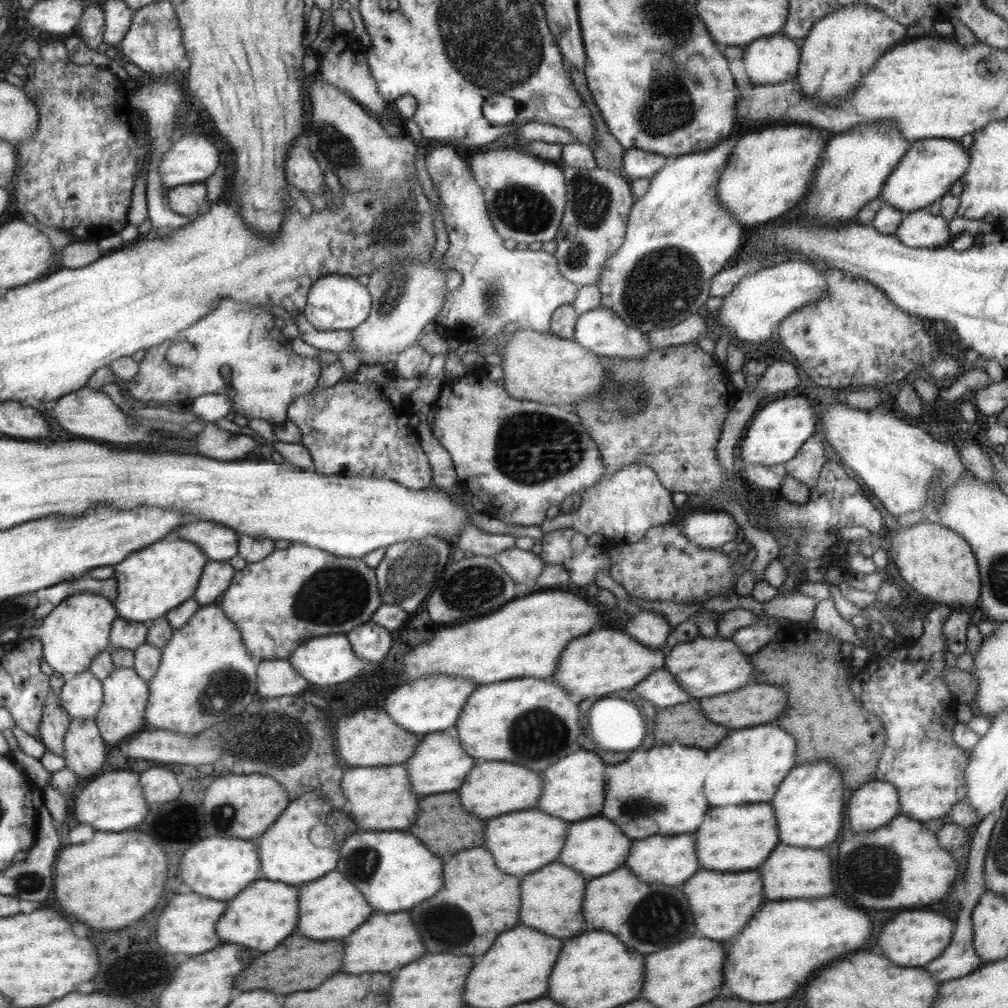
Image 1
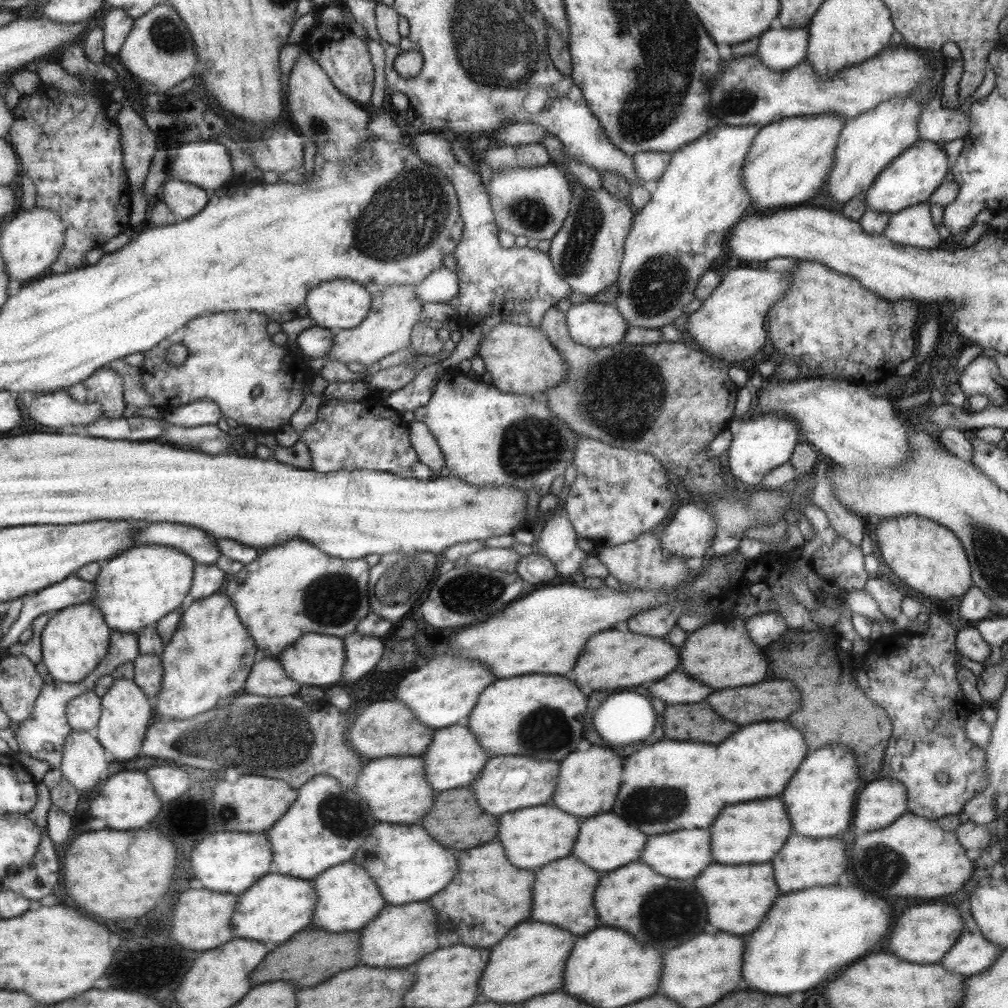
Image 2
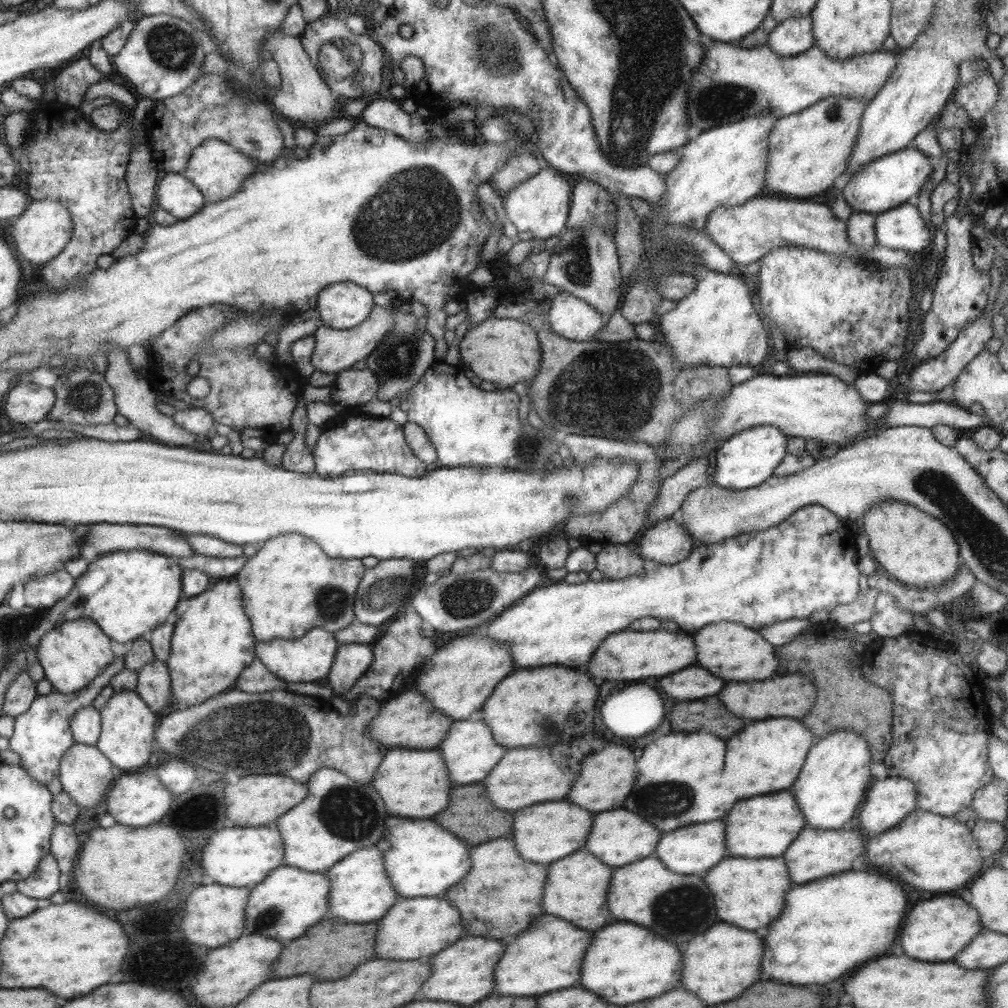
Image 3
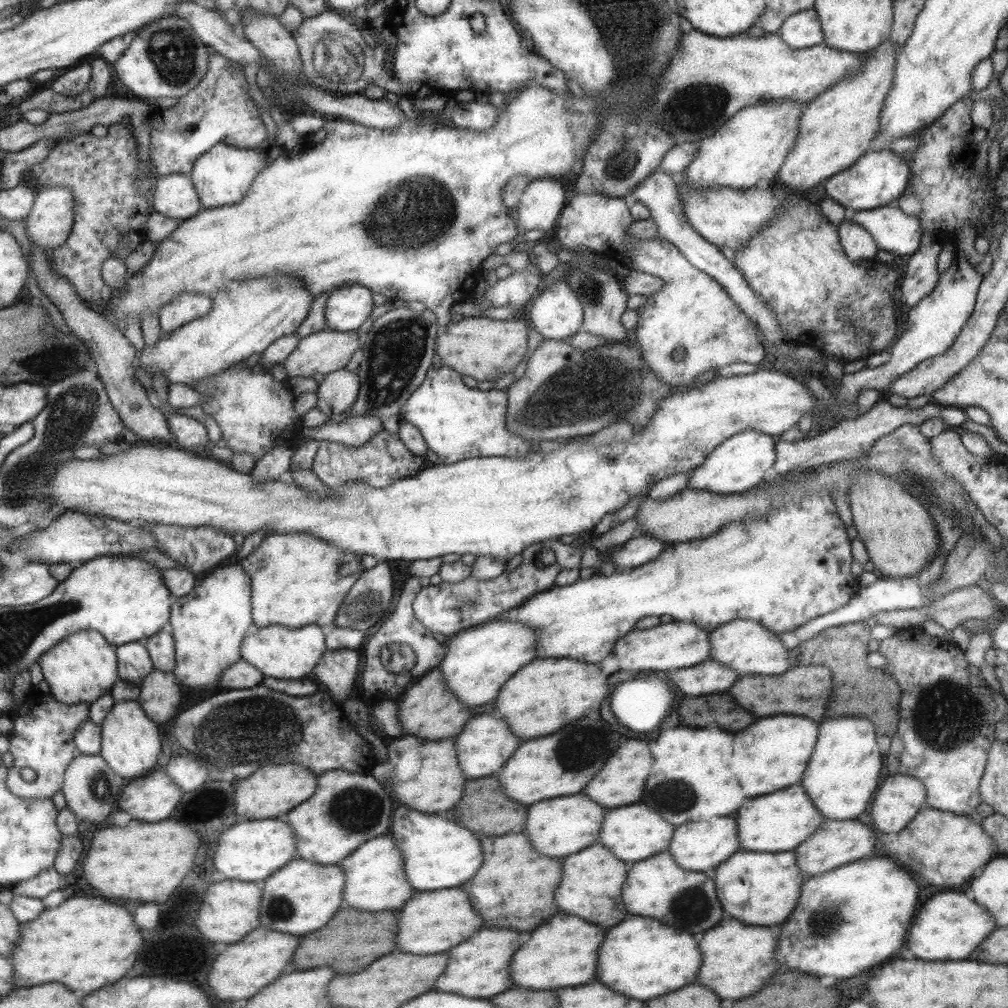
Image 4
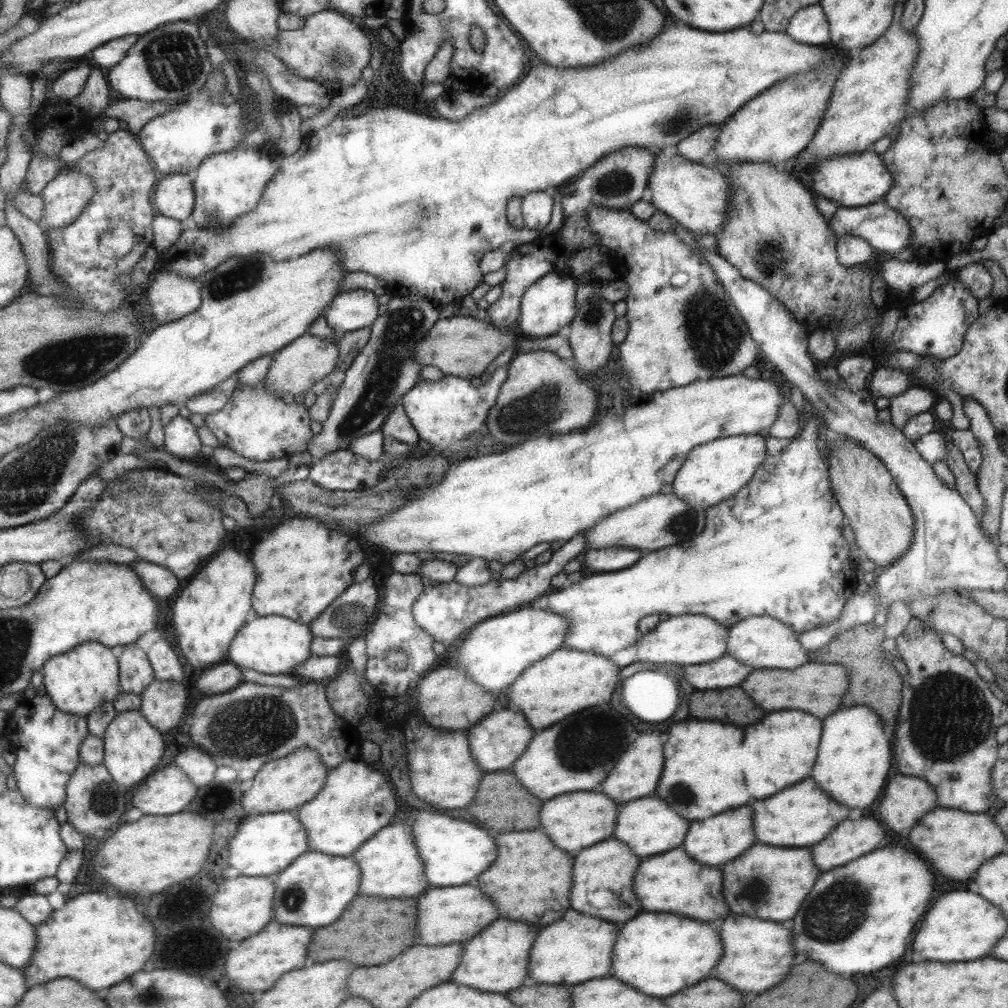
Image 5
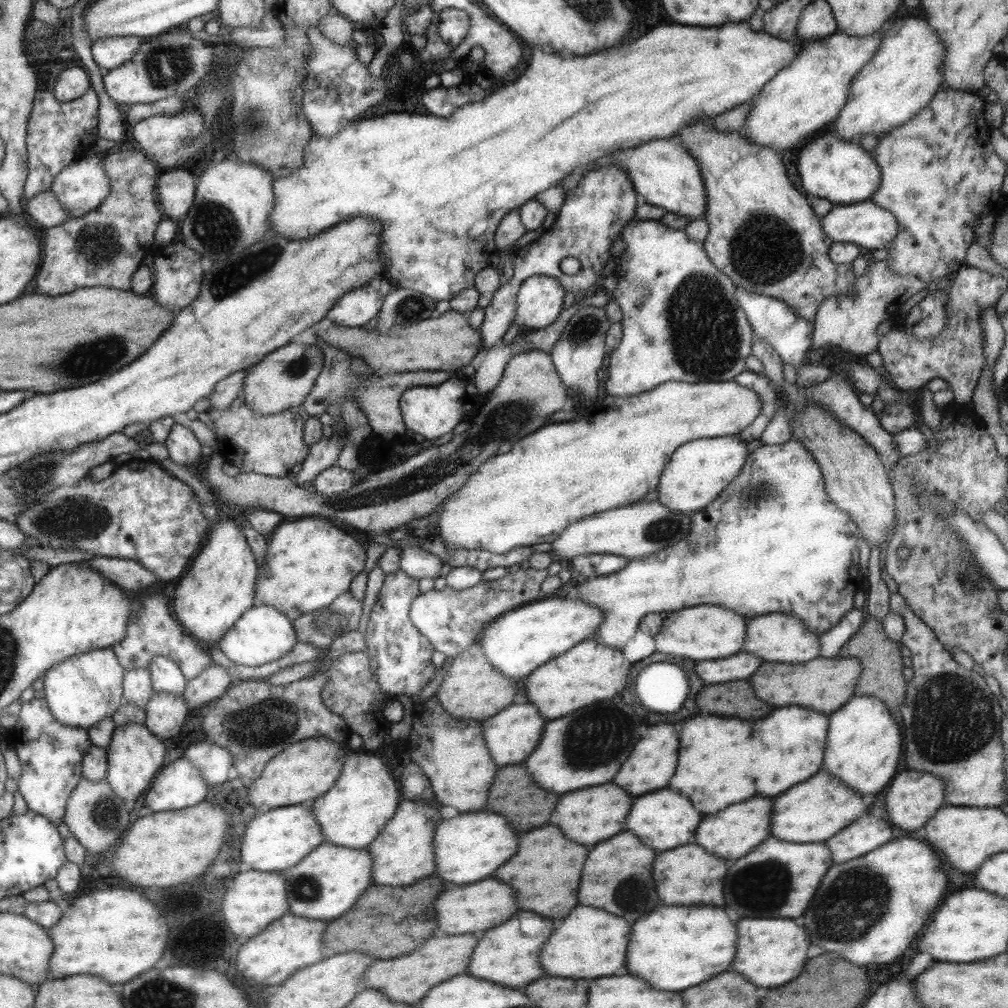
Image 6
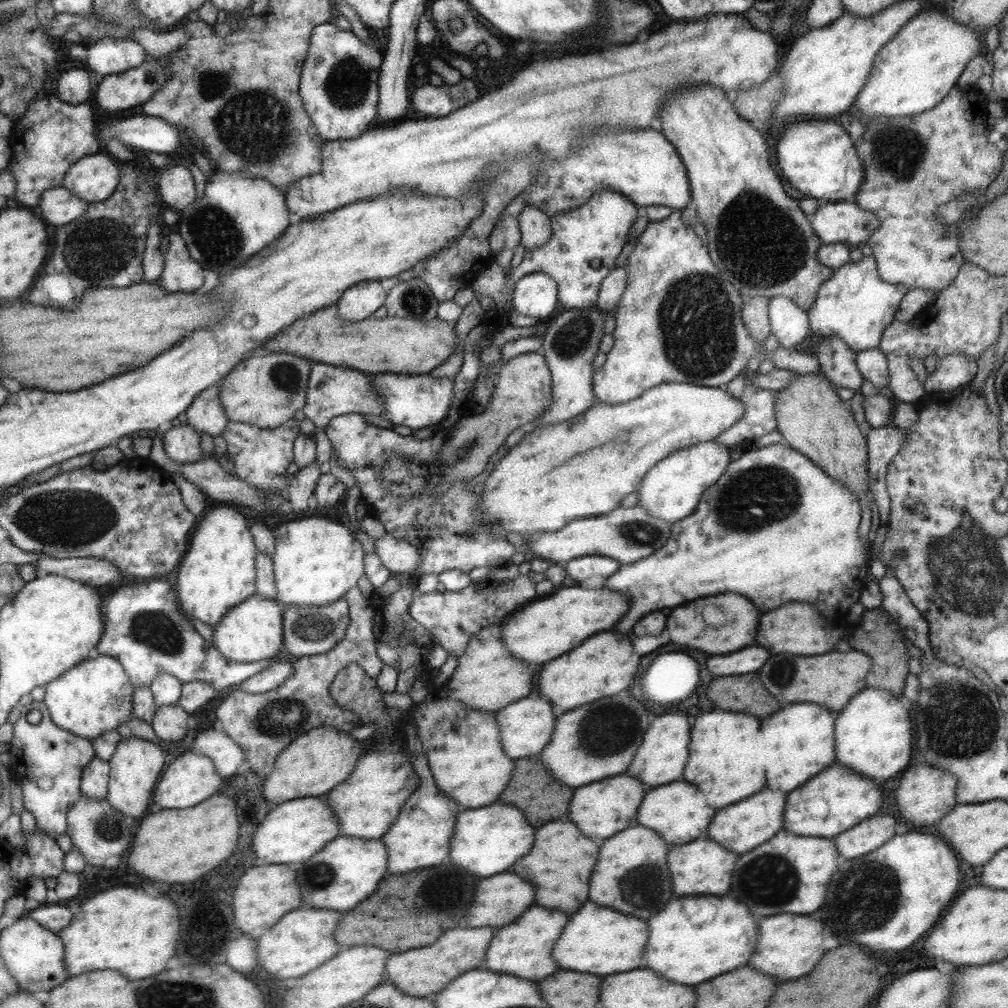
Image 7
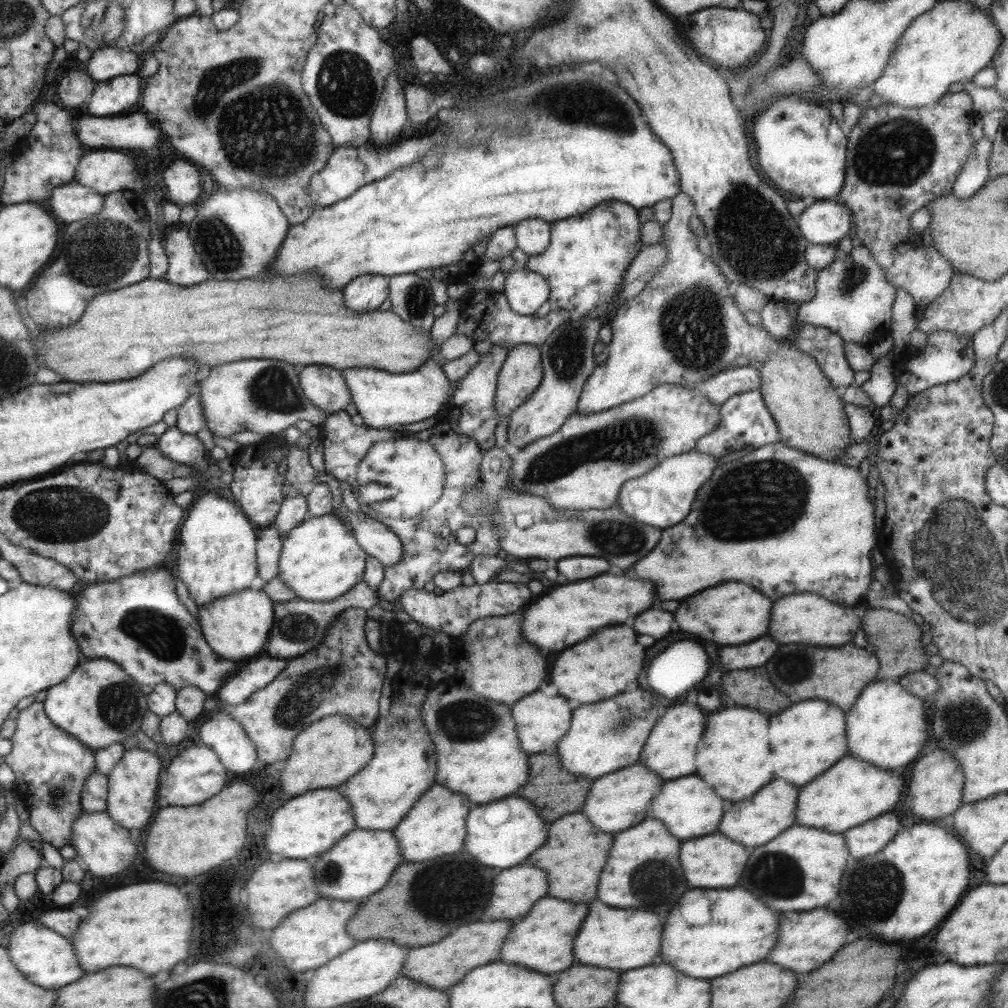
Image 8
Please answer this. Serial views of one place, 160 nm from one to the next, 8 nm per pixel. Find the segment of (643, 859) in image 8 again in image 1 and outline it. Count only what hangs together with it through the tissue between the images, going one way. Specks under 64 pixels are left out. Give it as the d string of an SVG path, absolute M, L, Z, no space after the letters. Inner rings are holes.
M551 862L539 868L537 872L527 874L521 880L519 922L535 930L541 930L549 936L557 936L557 938L577 936L587 930L583 910L581 910L583 890L585 890L584 876L568 866L563 866L561 862Z

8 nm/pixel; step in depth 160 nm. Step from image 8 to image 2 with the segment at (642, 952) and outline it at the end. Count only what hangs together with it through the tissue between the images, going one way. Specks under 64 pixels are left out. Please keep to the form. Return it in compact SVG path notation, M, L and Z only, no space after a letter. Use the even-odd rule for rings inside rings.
M541 922L517 924L501 938L497 946L491 948L489 962L478 982L481 1000L519 1003L535 995L557 991L557 988L563 986L563 966L573 942L575 936L571 936L567 930L559 930L559 926Z

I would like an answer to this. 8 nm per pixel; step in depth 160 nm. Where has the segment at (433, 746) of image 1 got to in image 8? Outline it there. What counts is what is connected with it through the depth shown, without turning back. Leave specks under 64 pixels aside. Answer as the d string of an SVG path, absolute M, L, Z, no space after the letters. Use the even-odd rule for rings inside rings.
M531 692L519 702L511 706L511 714L514 718L516 738L520 749L527 754L556 752L556 746L560 738L568 731L571 722L572 708L561 696L545 696L543 692Z

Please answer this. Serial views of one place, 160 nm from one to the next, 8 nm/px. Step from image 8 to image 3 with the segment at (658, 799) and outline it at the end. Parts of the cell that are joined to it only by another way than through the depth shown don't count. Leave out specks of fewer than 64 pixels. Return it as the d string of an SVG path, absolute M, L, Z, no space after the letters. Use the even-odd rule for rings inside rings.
M619 808L619 810L607 810L601 814L595 814L591 834L587 836L587 842L583 848L587 848L587 852L591 852L611 868L617 868L653 856L660 838L661 832L655 830L655 826L651 826L651 822L645 822L639 813Z

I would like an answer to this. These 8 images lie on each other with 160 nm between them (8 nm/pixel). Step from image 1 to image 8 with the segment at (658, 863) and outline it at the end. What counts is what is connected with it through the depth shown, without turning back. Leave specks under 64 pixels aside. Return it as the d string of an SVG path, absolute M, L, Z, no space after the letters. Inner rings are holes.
M771 780L767 786L763 786L753 798L747 798L743 802L732 801L725 807L718 831L725 837L743 844L743 846L761 846L767 844L780 832L789 828L795 822L797 802L797 786L783 782L783 780Z

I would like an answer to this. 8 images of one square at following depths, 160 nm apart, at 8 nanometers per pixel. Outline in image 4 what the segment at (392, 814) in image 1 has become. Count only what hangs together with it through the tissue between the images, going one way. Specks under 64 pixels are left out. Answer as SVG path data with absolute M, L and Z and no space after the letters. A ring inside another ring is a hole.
M402 734L398 738L385 740L387 761L371 767L373 775L391 794L395 804L404 804L424 813L443 814L453 808L464 795L467 778L460 769L454 738L427 740L415 735Z

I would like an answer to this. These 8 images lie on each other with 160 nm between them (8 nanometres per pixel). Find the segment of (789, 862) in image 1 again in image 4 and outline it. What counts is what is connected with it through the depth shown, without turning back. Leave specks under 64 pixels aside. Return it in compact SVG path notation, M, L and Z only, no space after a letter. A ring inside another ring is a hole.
M829 820L824 821L815 829L809 838L794 848L793 852L797 861L797 866L803 874L815 876L829 872L829 868L837 868L841 864L865 858L875 846L875 834L869 826L857 822L857 820Z

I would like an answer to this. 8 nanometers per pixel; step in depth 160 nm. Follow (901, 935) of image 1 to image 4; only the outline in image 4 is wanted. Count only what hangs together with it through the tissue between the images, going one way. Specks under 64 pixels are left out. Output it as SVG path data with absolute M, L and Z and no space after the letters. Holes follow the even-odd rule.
M941 892L931 896L913 918L907 934L907 948L921 960L965 960L969 954L991 934L996 927L989 914L983 914L982 906L967 894Z

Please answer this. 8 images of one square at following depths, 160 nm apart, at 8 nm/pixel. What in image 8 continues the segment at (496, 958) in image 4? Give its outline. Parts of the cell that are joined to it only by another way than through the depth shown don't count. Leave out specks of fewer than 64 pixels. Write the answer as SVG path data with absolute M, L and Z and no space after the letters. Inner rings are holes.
M545 896L533 904L529 914L513 924L507 938L504 938L498 960L524 966L537 972L561 972L569 968L573 960L573 936L577 934L583 916L587 914L589 902L563 902L559 898Z

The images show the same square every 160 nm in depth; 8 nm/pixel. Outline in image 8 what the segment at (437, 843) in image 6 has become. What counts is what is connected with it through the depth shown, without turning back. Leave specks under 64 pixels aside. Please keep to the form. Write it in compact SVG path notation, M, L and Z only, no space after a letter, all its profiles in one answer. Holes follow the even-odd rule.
M513 794L483 806L471 806L466 816L466 829L463 850L485 866L511 868L521 864L545 842L547 821L539 816L531 801Z

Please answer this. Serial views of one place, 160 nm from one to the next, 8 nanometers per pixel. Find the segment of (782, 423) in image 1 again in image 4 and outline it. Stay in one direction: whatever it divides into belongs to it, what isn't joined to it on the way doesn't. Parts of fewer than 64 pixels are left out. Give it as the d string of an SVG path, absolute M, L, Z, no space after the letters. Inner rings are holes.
M743 430L730 436L711 450L699 466L692 469L686 488L707 490L715 494L745 493L754 489L771 473L775 462L775 438L757 430Z

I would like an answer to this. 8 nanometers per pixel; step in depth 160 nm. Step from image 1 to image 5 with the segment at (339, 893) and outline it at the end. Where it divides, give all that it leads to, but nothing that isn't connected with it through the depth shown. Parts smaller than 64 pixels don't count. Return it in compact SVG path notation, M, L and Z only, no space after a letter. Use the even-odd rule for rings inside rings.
M401 815L370 836L349 857L359 865L359 895L381 898L413 898L419 896L429 886L424 877L423 861L417 853L408 820Z

